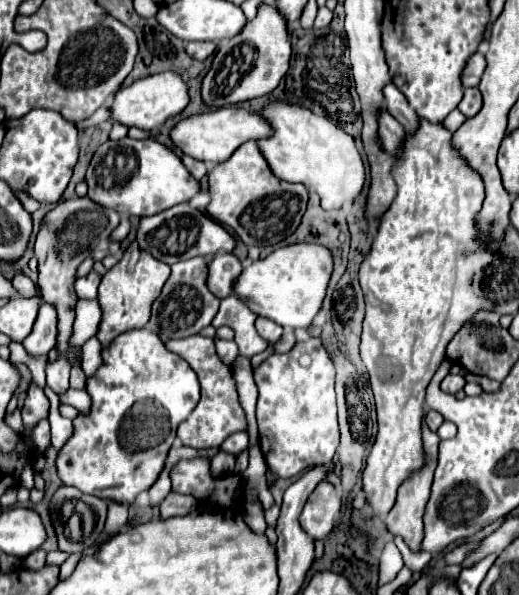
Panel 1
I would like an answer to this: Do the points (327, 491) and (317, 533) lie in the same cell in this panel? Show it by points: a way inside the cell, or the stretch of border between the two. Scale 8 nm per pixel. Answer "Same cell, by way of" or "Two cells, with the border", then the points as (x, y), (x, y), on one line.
Same cell, by way of (328, 512)

